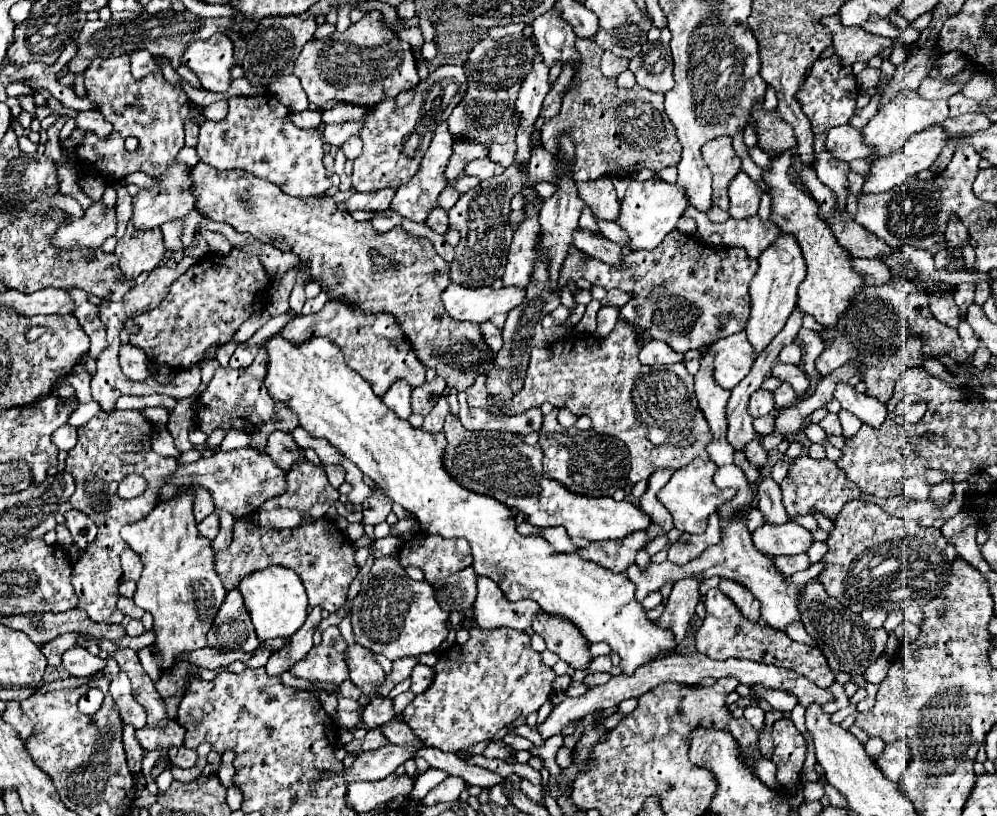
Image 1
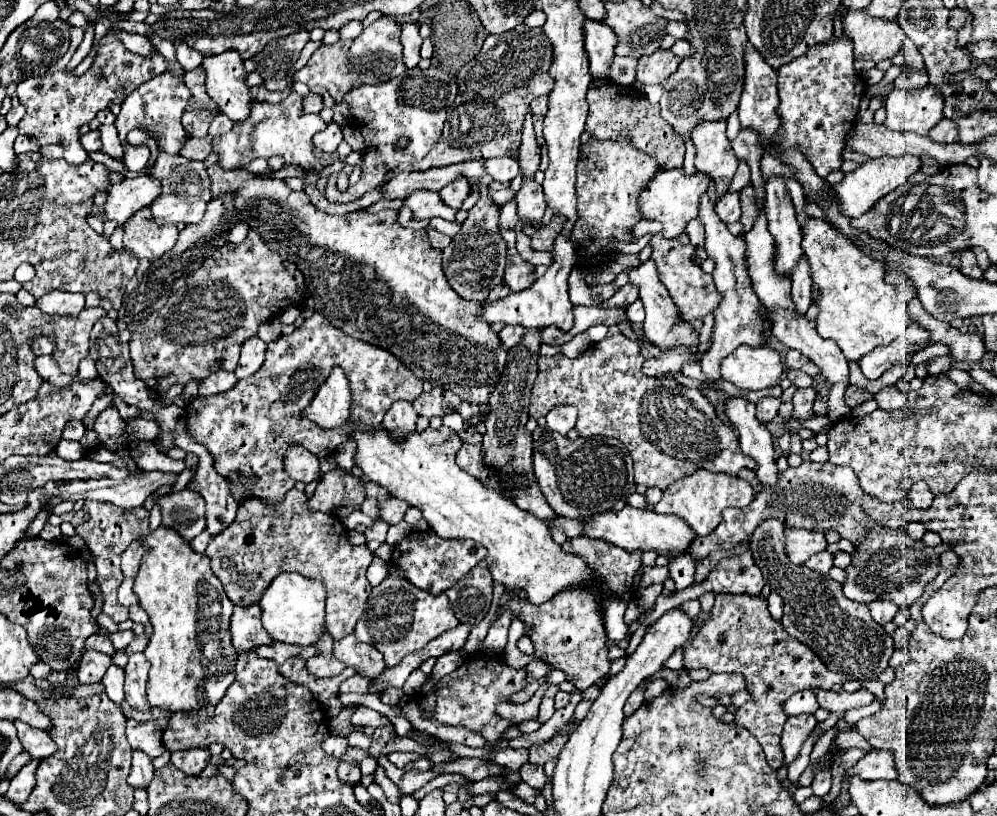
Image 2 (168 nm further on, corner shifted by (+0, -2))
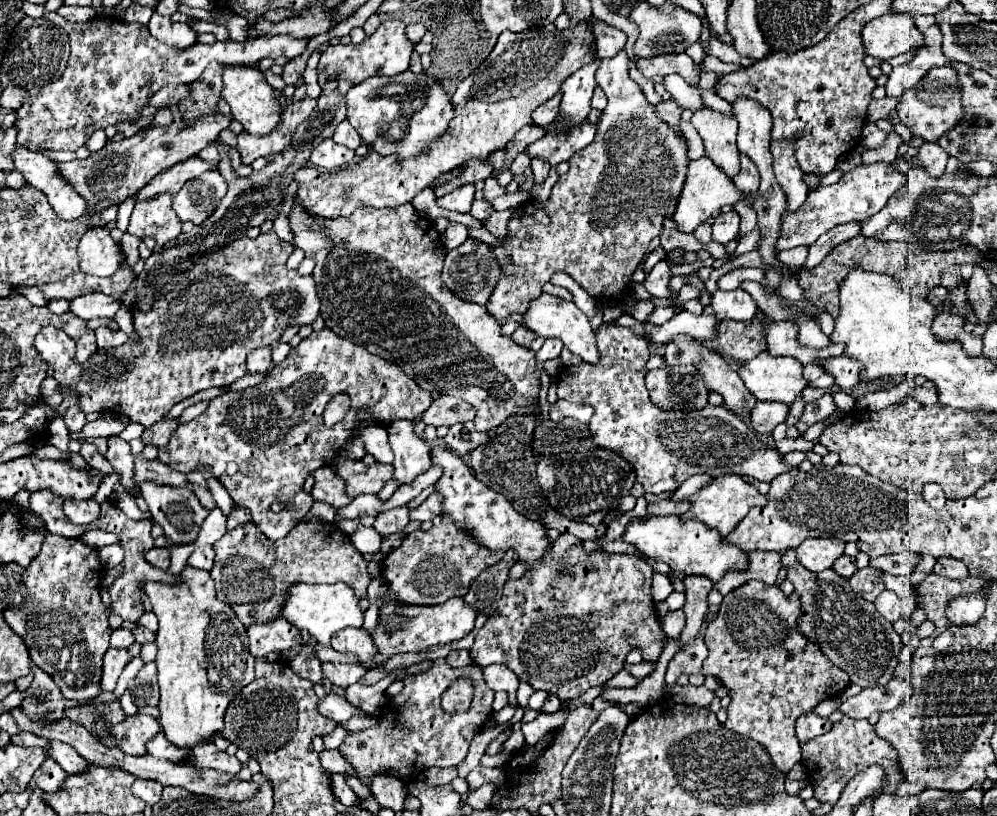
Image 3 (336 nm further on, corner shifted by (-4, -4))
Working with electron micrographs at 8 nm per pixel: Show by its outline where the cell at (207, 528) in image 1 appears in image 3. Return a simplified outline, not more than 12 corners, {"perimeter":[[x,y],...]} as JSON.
{"perimeter":[[198,546],[188,564],[210,570],[214,562],[212,546]]}

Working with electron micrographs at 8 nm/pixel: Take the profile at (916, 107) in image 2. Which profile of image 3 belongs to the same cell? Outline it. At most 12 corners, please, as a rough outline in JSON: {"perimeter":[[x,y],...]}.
{"perimeter":[[950,66],[924,88],[904,90],[896,110],[914,136],[936,142],[962,118]]}

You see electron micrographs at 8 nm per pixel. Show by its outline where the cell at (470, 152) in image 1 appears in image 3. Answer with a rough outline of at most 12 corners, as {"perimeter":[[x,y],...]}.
{"perimeter":[[464,184],[438,198],[438,206],[470,212],[476,188]]}

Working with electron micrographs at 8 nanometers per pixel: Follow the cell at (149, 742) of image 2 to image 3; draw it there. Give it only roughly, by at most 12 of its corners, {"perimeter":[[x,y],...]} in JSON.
{"perimeter":[[130,716],[112,726],[120,750],[146,756],[146,742],[160,730],[152,716]]}

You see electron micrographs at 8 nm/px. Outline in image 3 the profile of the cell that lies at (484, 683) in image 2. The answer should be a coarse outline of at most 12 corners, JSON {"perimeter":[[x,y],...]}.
{"perimeter":[[458,678],[442,694],[448,714],[466,712],[472,704],[472,682]]}

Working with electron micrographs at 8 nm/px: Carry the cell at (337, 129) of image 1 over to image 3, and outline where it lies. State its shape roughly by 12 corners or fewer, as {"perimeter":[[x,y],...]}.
{"perimeter":[[332,138],[310,154],[314,166],[330,172],[346,166],[354,150]]}

